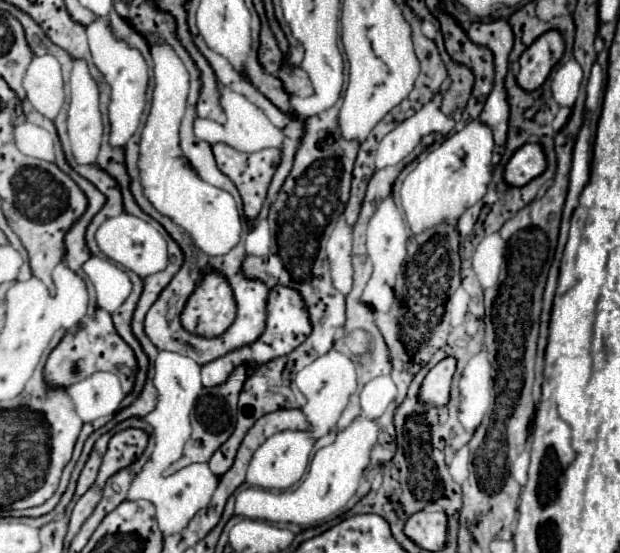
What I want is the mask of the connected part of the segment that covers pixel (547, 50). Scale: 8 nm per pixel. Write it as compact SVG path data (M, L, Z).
M548 30L538 36L532 46L520 56L518 84L524 90L536 90L548 78L552 66L564 54L564 38L560 30Z

